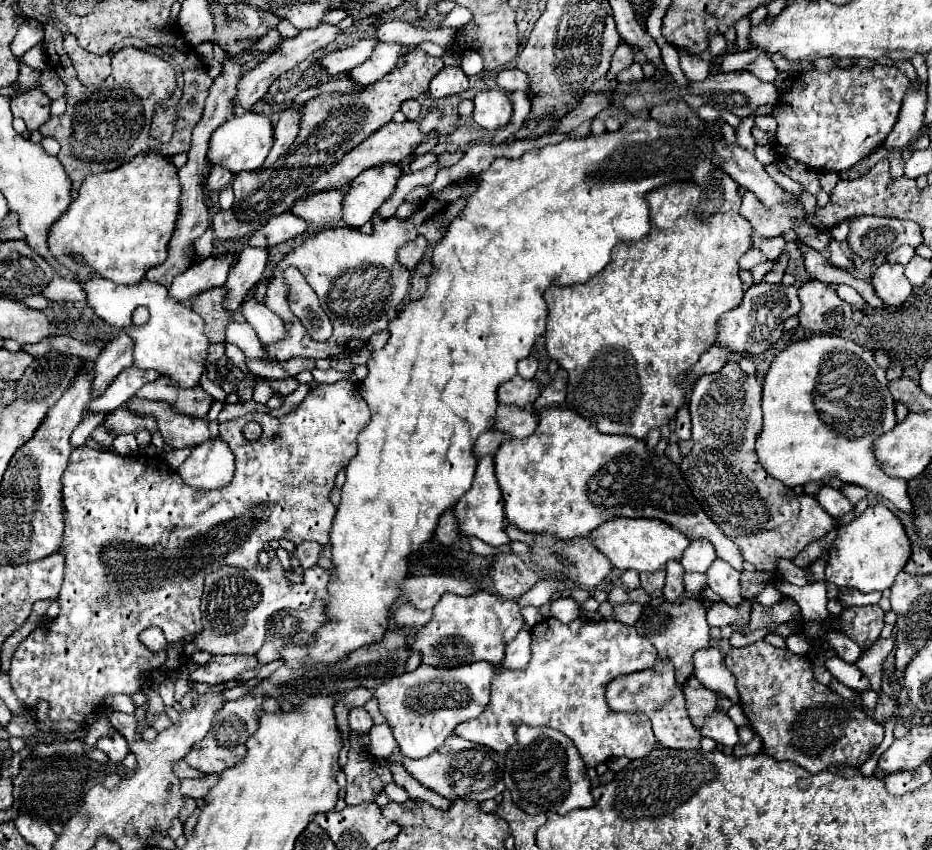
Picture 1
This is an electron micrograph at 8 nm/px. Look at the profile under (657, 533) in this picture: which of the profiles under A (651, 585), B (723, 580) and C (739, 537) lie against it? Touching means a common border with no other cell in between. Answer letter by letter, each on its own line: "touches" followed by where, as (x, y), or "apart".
A: touches (652, 571)
B: apart
C: apart

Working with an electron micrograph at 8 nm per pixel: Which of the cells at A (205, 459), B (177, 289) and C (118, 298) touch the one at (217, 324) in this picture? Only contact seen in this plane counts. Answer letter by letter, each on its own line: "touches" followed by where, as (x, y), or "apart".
A: apart
B: touches (204, 291)
C: touches (203, 322)

